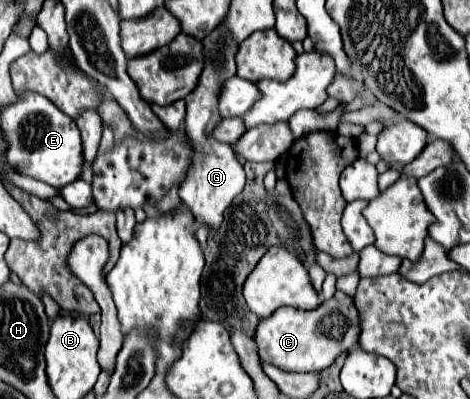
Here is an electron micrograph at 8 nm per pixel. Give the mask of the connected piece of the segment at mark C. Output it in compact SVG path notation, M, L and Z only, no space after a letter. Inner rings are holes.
M336 292L332 300L322 302L316 310L278 308L270 318L258 322L254 342L262 362L270 362L286 372L318 372L328 368L342 352L358 342L360 318L350 296Z

